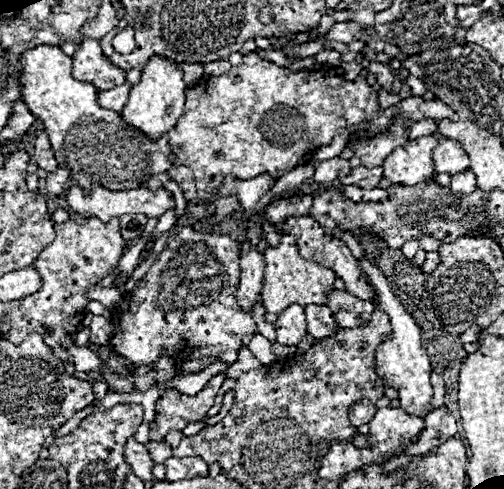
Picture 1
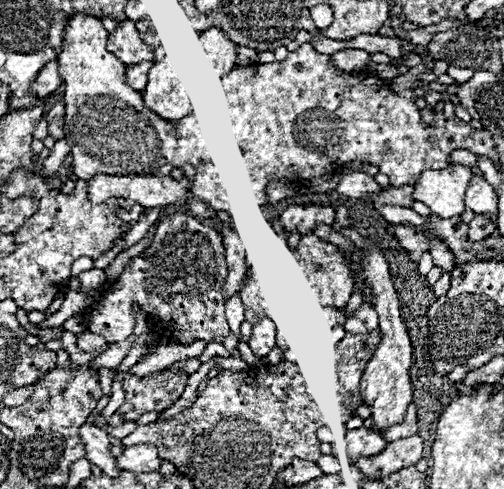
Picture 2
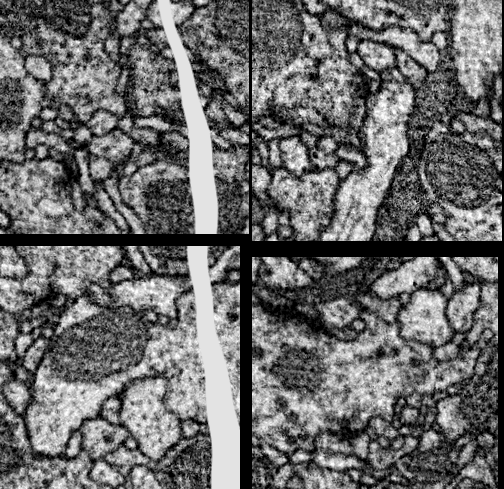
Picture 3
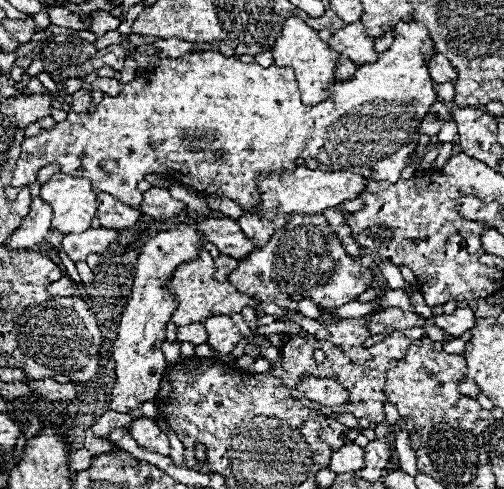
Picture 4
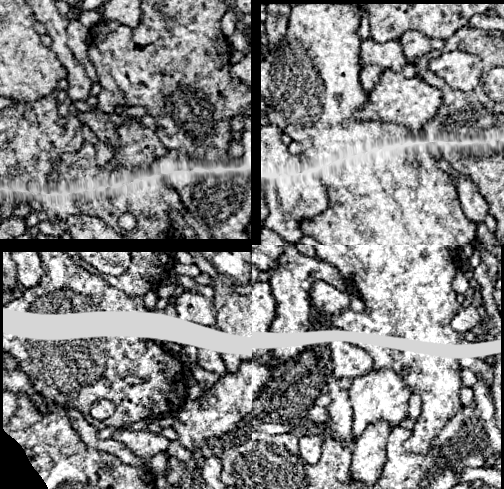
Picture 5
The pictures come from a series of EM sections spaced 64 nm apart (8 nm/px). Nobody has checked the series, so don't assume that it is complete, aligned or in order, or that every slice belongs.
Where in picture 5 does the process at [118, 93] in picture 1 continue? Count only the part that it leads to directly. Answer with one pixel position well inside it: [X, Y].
[370, 77]

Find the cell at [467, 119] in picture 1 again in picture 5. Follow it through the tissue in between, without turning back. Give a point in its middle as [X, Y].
[408, 486]

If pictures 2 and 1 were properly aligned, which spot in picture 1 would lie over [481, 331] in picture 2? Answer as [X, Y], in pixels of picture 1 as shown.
[482, 294]

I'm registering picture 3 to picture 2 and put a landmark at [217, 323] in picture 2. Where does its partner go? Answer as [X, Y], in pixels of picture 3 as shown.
[238, 154]

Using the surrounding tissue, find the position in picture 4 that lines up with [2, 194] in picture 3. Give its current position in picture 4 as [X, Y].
[486, 262]

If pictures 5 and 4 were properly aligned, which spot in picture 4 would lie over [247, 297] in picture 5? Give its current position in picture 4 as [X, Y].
[211, 281]

